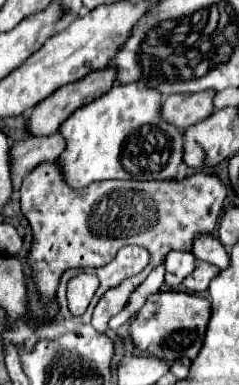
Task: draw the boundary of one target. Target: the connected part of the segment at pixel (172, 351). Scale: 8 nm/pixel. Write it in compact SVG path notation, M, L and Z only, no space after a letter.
M162 290L150 296L148 304L136 314L130 326L132 344L148 356L158 356L164 362L178 358L194 360L202 348L204 332L210 316L210 300L180 290Z

